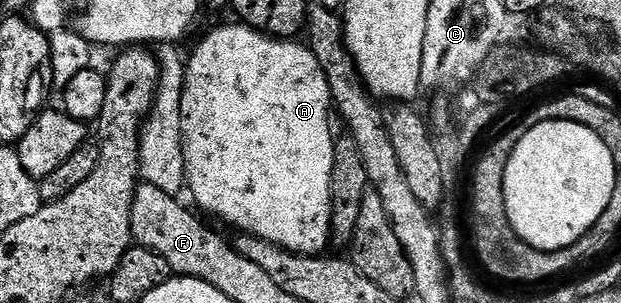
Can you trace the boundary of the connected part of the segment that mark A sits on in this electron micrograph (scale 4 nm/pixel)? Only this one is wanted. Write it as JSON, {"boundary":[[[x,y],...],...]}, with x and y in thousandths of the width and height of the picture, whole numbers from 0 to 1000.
{"boundary":[[[399,83],[388,89],[349,89],[317,158],[311,185],[303,185],[298,224],[298,290],[291,350],[291,449],[295,452],[295,518],[298,521],[298,601],[301,630],[337,710],[383,749],[383,766],[411,789],[427,789],[473,842],[515,845],[523,812],[530,815],[531,749],[535,743],[533,578],[536,564],[538,449],[530,419],[535,327],[525,244],[502,165],[465,129],[432,119]]]}

